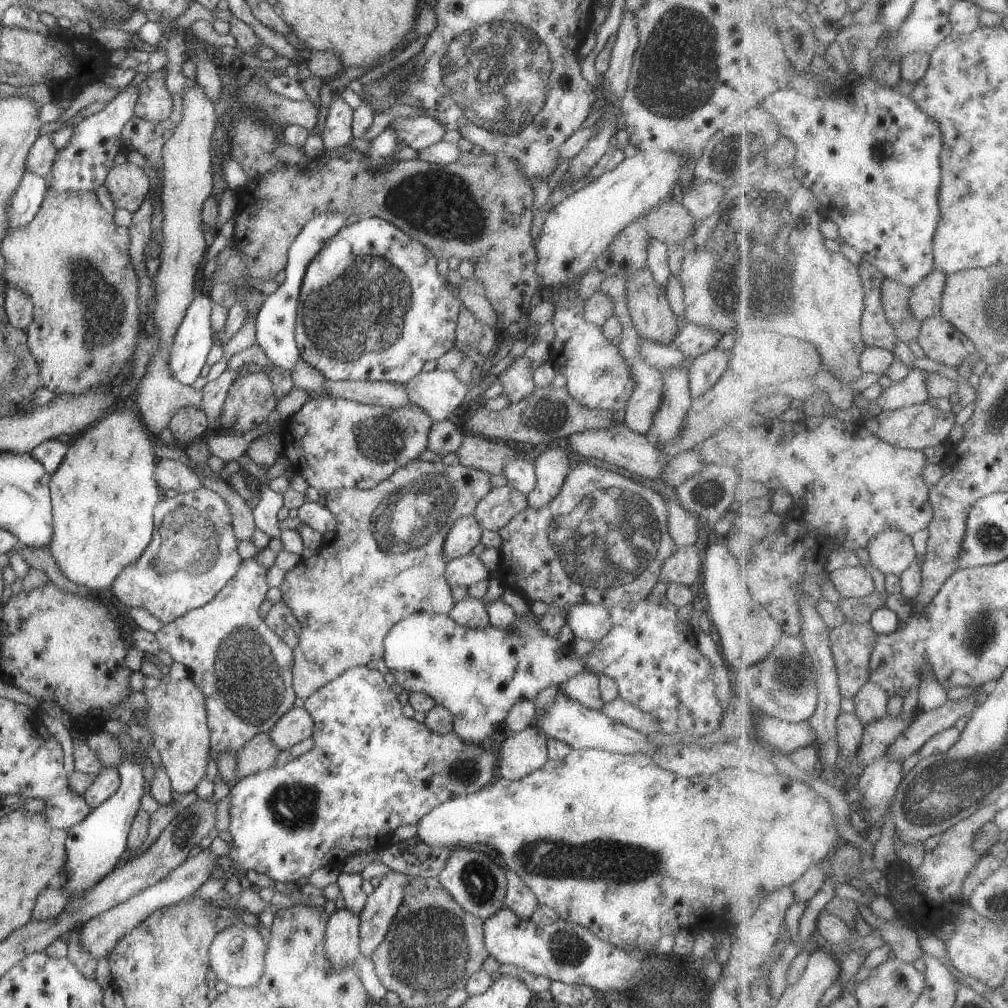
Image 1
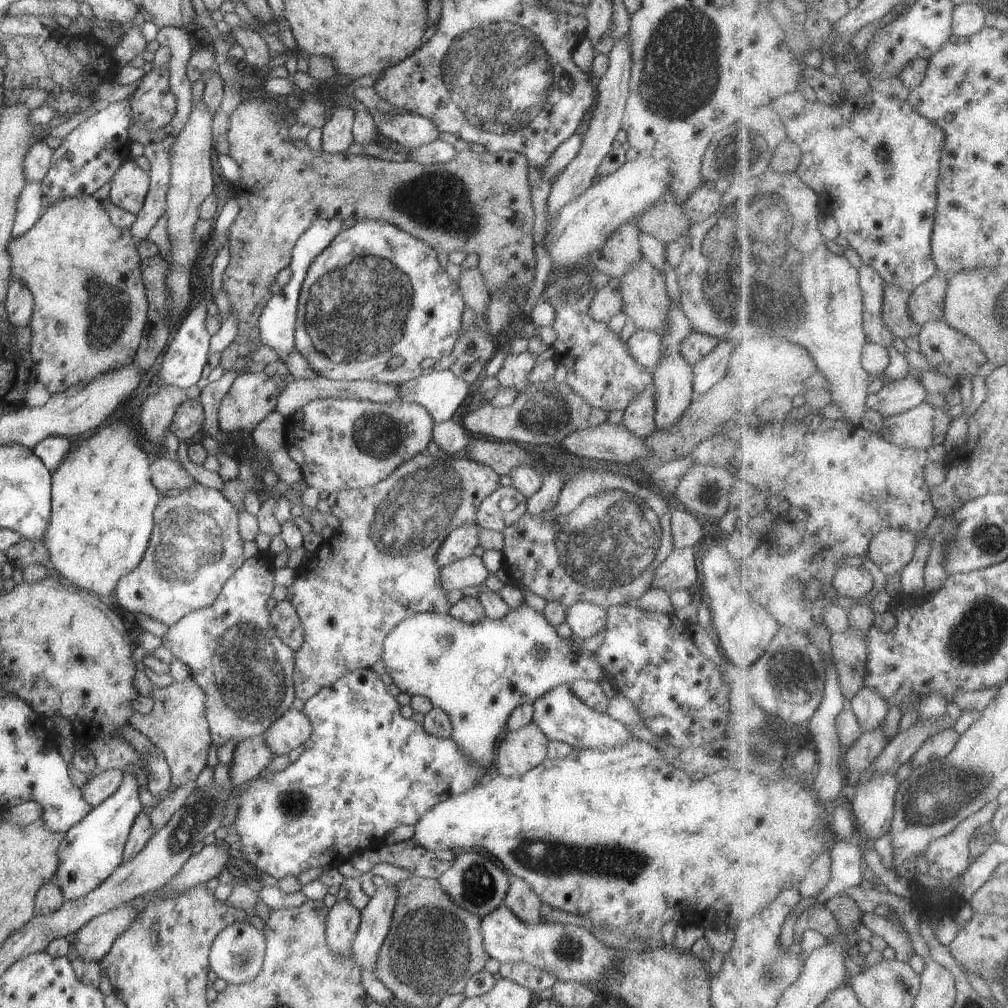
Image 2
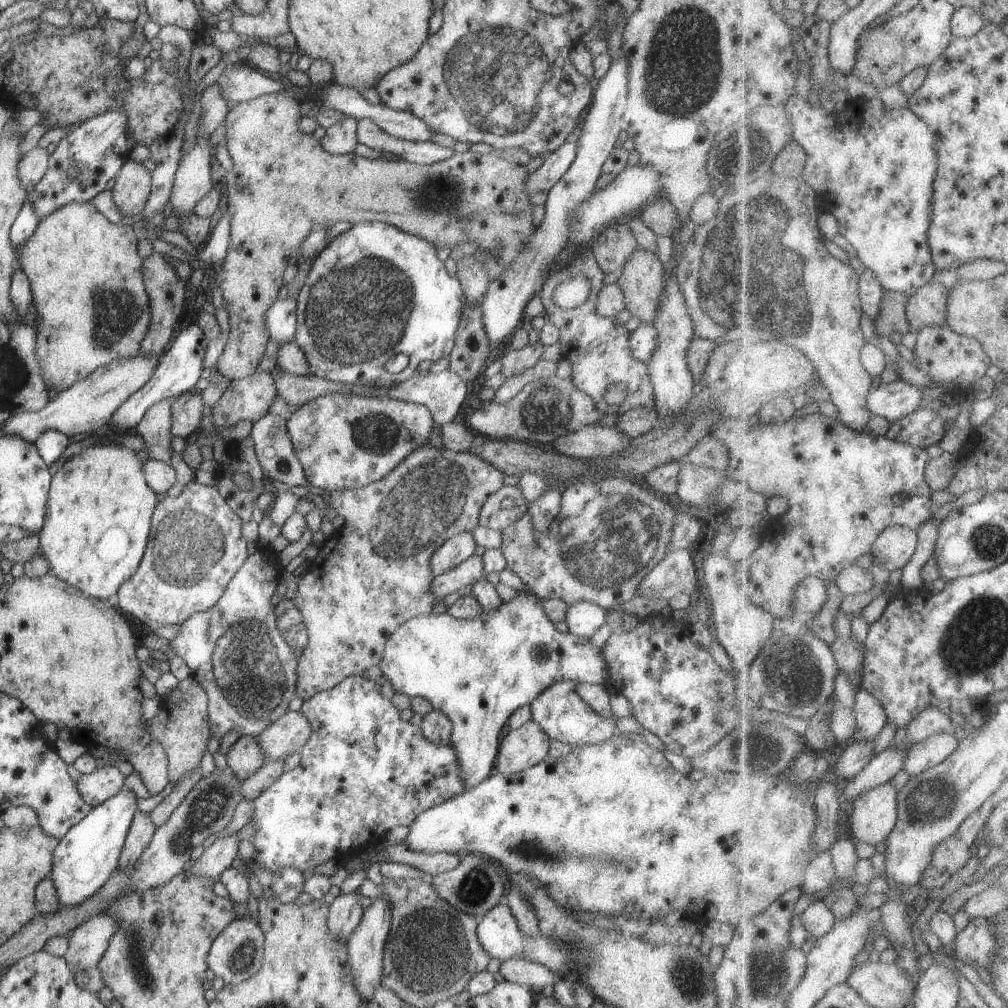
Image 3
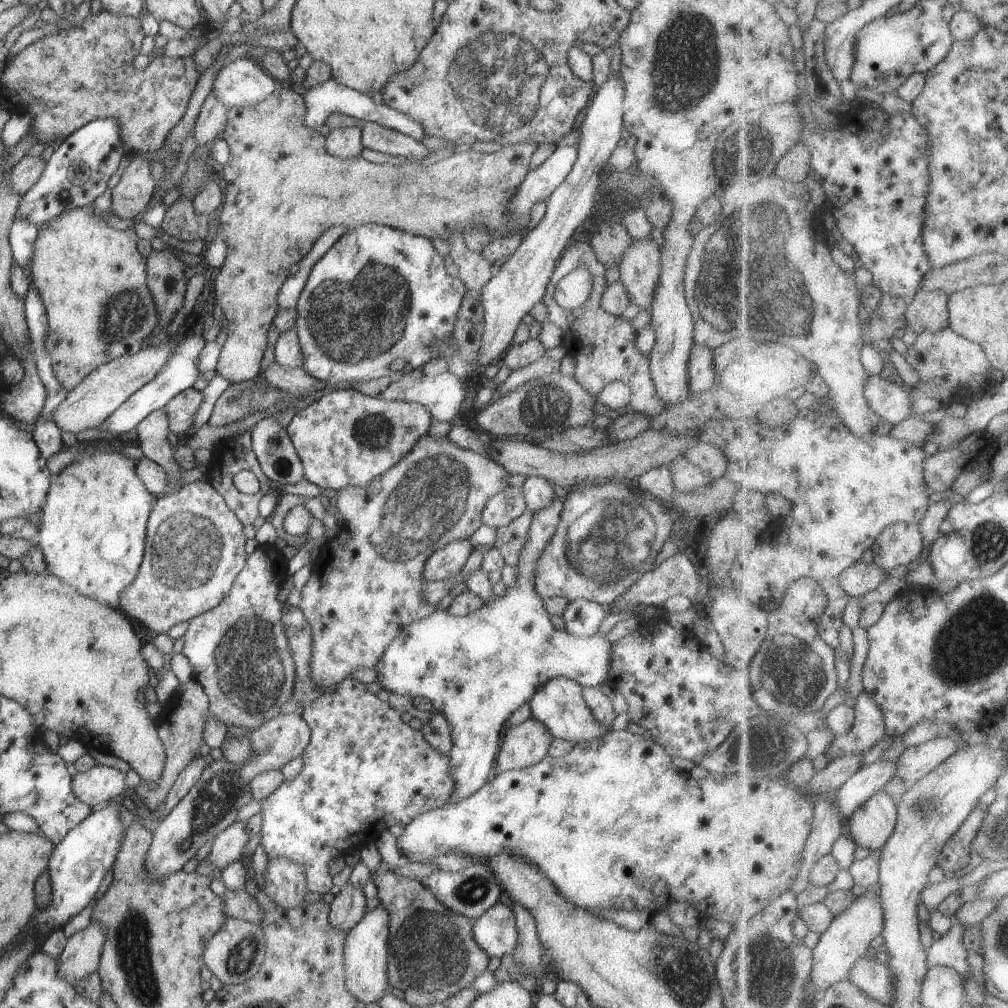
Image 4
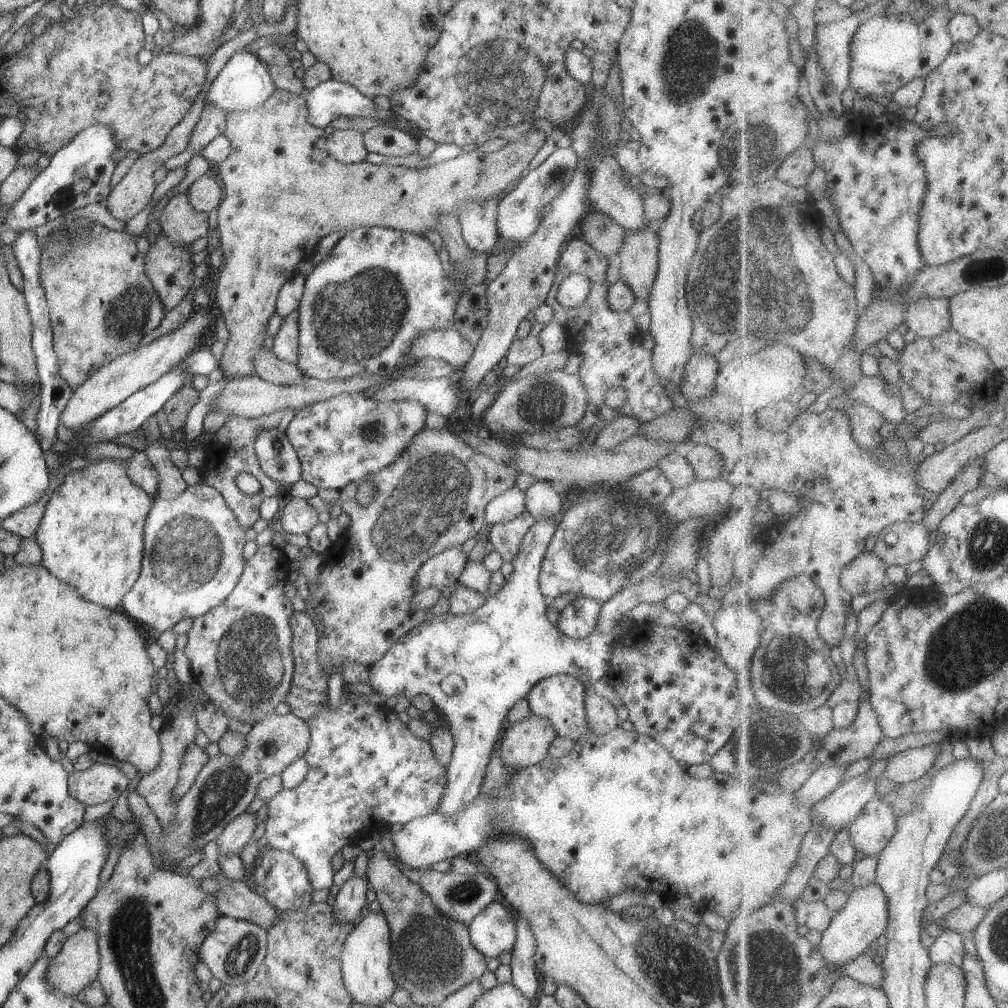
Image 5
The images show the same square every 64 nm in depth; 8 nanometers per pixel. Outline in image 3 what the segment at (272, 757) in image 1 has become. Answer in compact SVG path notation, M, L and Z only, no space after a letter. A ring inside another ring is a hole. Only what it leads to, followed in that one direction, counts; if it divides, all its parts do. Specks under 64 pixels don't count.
M243 736L226 754L227 766L236 778L246 780L253 776L264 764L266 756L255 737Z

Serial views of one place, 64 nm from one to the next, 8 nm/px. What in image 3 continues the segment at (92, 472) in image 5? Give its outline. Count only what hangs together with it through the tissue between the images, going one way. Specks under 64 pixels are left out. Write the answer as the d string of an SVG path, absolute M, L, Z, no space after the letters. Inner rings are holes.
M110 442L78 453L52 473L46 522L38 535L40 548L51 575L87 596L113 603L120 584L130 578L140 565L150 539L152 514L156 504L167 494L158 494L148 486L144 462L140 452L134 449L118 447Z

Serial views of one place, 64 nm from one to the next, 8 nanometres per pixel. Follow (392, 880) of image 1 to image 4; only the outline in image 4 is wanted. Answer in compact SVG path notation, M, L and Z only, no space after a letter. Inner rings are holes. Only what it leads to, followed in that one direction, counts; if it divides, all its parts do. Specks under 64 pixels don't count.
M380 903L374 910L364 914L364 918L347 932L344 946L346 987L357 1002L363 1002L365 1005L378 1003L384 992L391 987L386 976L389 922L388 910Z

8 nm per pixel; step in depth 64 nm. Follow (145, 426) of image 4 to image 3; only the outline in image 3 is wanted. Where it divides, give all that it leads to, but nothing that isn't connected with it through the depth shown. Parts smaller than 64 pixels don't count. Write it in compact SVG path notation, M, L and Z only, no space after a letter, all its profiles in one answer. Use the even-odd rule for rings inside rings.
M170 396L166 400L156 402L150 406L150 410L144 414L144 418L135 427L133 433L142 436L146 442L146 450L150 459L171 464L173 448L170 447L172 427L172 402L176 402L179 396Z

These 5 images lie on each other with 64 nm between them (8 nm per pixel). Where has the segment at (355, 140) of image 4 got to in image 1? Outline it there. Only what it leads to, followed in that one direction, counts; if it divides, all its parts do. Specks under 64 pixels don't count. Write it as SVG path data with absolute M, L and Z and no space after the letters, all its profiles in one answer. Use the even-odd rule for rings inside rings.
M338 96L331 100L324 128L320 133L326 151L342 148L353 138L353 109Z

